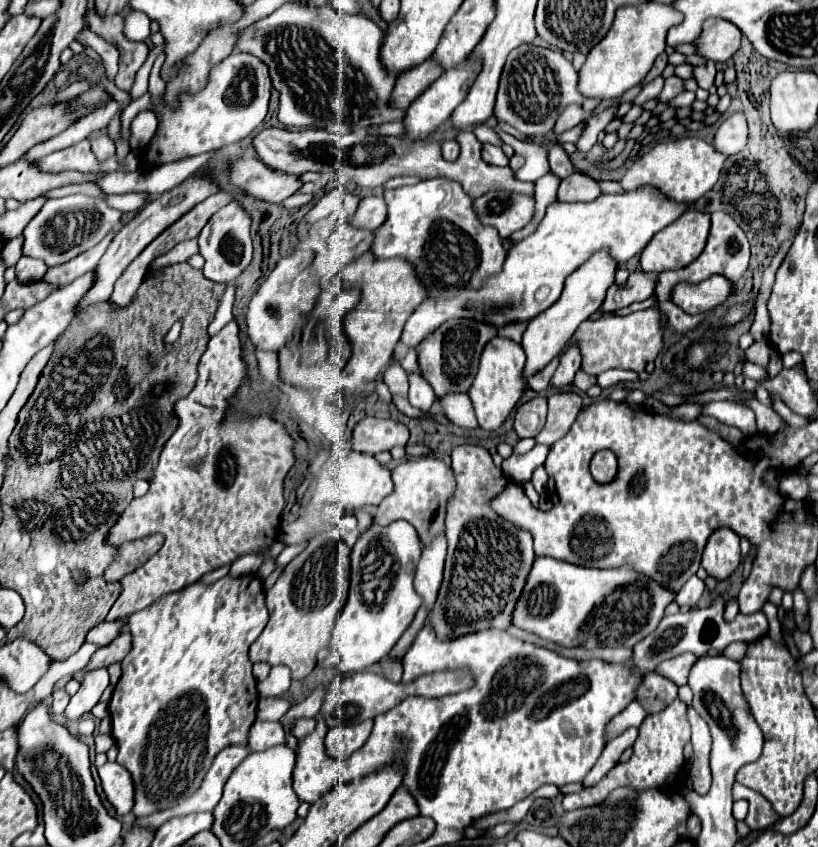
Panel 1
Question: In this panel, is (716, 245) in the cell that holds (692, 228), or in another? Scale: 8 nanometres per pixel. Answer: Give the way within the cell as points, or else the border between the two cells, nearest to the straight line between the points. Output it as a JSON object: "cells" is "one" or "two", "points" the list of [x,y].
{"cells":"two","points":[[659,273],[679,268],[685,268],[685,266],[691,264],[693,260],[696,260],[703,253],[703,250],[705,249],[710,234],[710,213]]}

